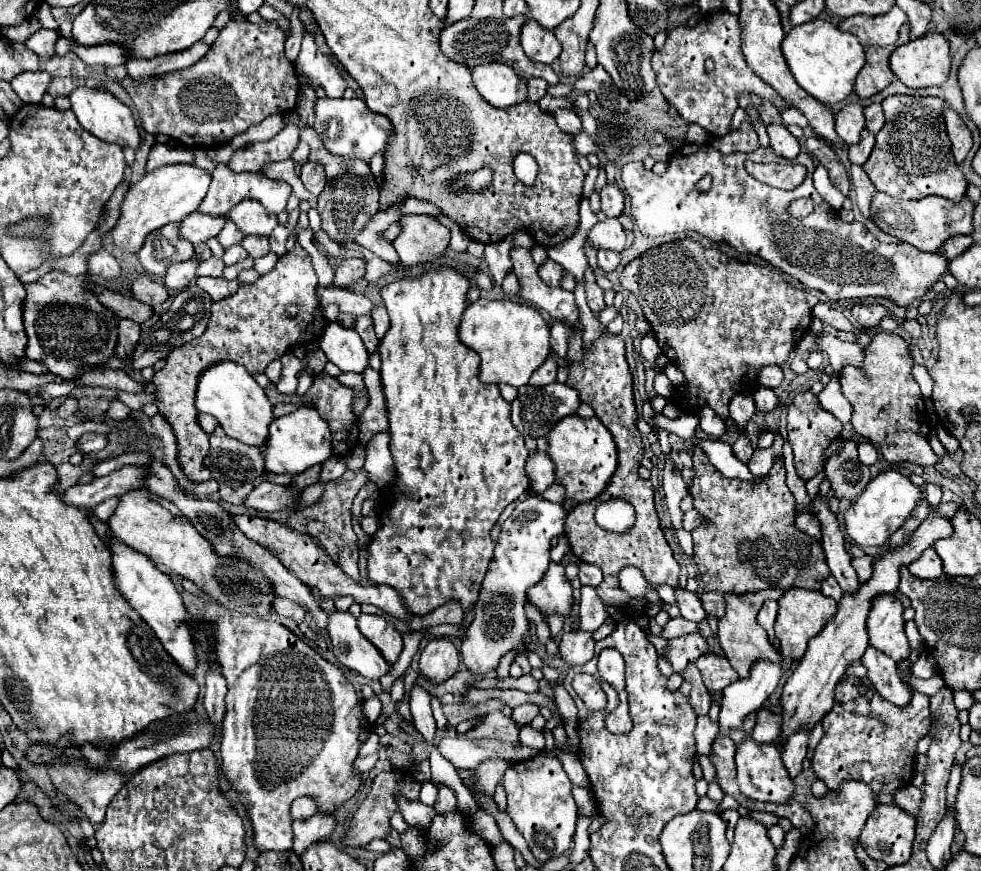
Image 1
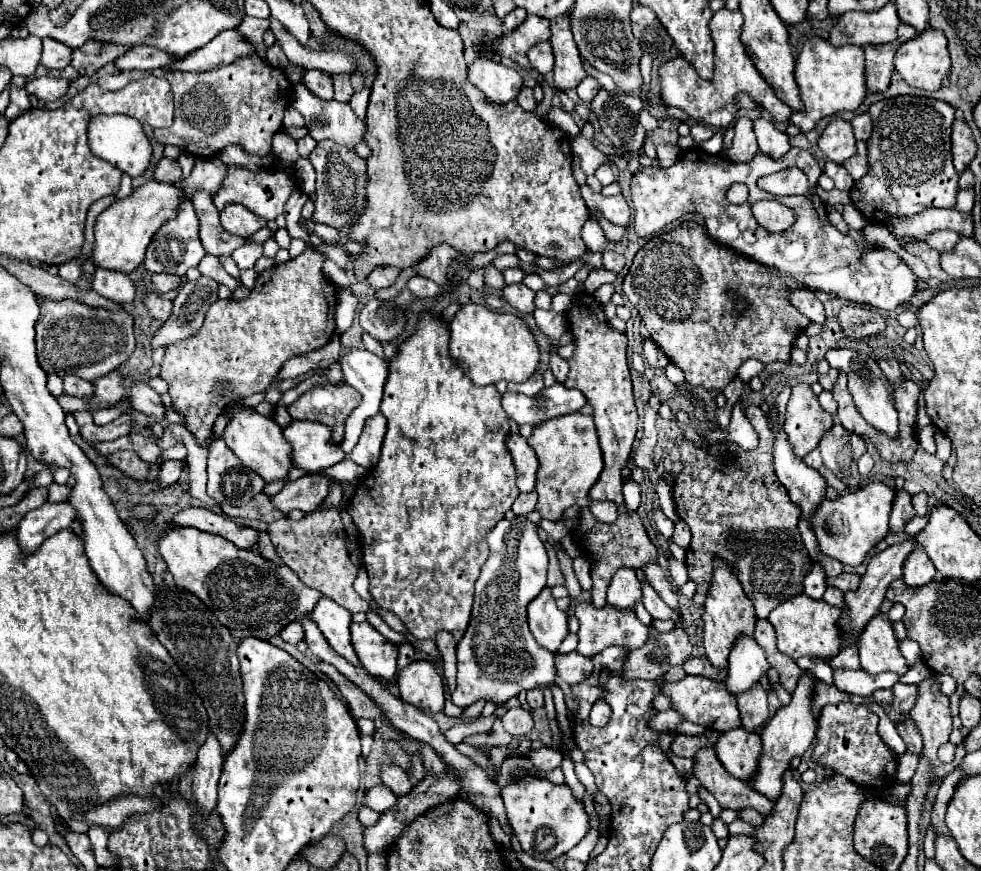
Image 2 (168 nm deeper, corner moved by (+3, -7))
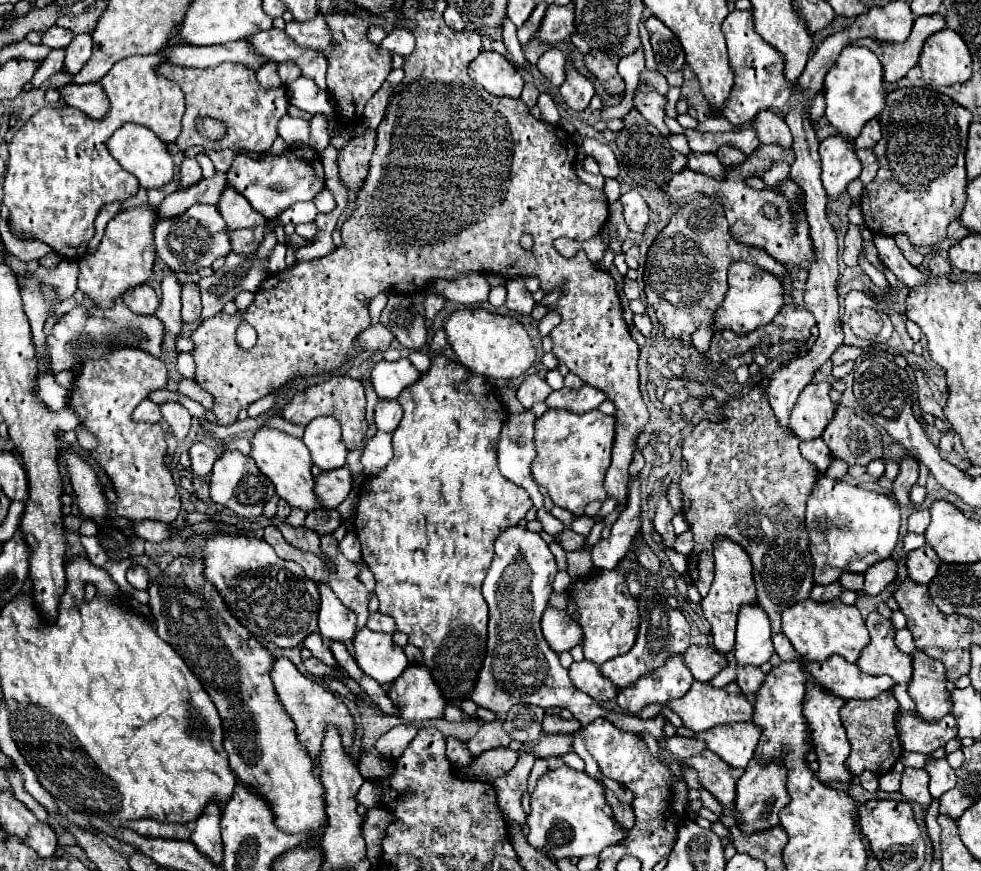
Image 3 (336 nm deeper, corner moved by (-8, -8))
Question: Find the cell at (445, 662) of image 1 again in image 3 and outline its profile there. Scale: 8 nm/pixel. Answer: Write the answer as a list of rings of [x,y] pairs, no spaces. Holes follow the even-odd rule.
[[[409,665],[389,691],[391,701],[399,707],[399,717],[405,721],[427,721],[443,717],[447,699],[425,665]]]

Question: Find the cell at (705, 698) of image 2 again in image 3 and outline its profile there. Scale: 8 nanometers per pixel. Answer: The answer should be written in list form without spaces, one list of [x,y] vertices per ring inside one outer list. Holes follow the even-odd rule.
[[[693,681],[691,689],[687,691],[687,695],[667,703],[683,721],[685,727],[693,729],[693,731],[707,731],[711,727],[717,725],[725,725],[725,723],[741,723],[741,721],[751,721],[753,719],[753,705],[749,703],[749,699],[743,695],[743,691],[739,691],[739,685],[733,681],[721,689],[711,687],[709,683],[699,683]]]

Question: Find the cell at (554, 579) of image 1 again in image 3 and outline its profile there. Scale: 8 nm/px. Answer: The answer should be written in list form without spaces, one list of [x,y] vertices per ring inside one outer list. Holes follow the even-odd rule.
[[[547,607],[547,611],[543,613],[543,635],[549,643],[549,647],[555,653],[563,653],[563,651],[571,651],[583,637],[581,627],[561,609],[557,607]]]

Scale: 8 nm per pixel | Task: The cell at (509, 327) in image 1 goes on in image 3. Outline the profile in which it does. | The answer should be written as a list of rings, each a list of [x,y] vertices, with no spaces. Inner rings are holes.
[[[465,307],[449,317],[445,333],[459,363],[487,379],[517,379],[537,361],[531,337],[523,323],[511,315],[495,315],[483,307]]]

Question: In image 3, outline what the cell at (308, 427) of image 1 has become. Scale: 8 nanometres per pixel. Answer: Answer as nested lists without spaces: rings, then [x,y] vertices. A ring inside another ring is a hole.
[[[317,417],[305,427],[303,443],[311,451],[313,465],[321,471],[339,469],[347,461],[347,447],[341,443],[341,427],[333,417]]]

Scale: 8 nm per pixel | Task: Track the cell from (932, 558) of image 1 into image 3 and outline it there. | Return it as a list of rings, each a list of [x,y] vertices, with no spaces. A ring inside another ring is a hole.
[[[923,545],[923,547],[919,547],[919,549],[915,549],[915,551],[911,551],[907,555],[907,571],[909,571],[909,577],[915,583],[927,585],[937,575],[939,563],[941,563],[941,559],[937,557],[937,553],[929,545]]]

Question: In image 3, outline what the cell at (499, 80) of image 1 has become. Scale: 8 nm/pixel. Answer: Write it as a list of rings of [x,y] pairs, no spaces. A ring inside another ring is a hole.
[[[483,51],[475,61],[471,61],[469,75],[493,95],[519,97],[523,91],[523,77],[519,69],[495,51]]]

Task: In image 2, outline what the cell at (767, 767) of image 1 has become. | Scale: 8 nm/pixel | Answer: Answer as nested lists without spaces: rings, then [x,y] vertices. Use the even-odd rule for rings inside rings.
[[[736,728],[722,732],[714,744],[714,750],[722,766],[732,776],[748,782],[748,778],[752,778],[752,770],[756,770],[756,758],[760,758],[760,742],[758,732]]]

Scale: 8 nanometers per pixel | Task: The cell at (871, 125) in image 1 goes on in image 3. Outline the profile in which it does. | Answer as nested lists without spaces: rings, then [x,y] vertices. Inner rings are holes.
[[[871,119],[859,133],[859,137],[855,139],[855,147],[861,149],[861,147],[873,147],[877,141],[881,139],[881,127],[879,127],[879,121],[877,119]]]

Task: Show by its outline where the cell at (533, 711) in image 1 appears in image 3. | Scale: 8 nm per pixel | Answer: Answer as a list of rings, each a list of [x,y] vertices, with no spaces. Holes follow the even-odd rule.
[[[535,705],[511,707],[503,727],[511,739],[521,741],[521,743],[533,743],[535,739],[539,739],[543,715],[545,715],[545,711]]]

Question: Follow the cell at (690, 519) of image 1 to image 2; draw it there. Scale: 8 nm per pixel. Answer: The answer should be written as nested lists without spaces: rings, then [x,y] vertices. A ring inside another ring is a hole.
[[[676,522],[674,534],[672,534],[672,542],[674,542],[674,544],[678,544],[680,548],[688,548],[690,534],[688,534],[688,526],[684,526],[684,522]]]

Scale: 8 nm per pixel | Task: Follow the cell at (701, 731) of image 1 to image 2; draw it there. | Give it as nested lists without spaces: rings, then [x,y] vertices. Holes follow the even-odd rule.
[[[678,734],[676,740],[672,742],[670,750],[676,754],[676,756],[682,756],[682,758],[692,758],[696,754],[698,748],[706,746],[706,738],[704,736],[686,736],[686,734]]]

